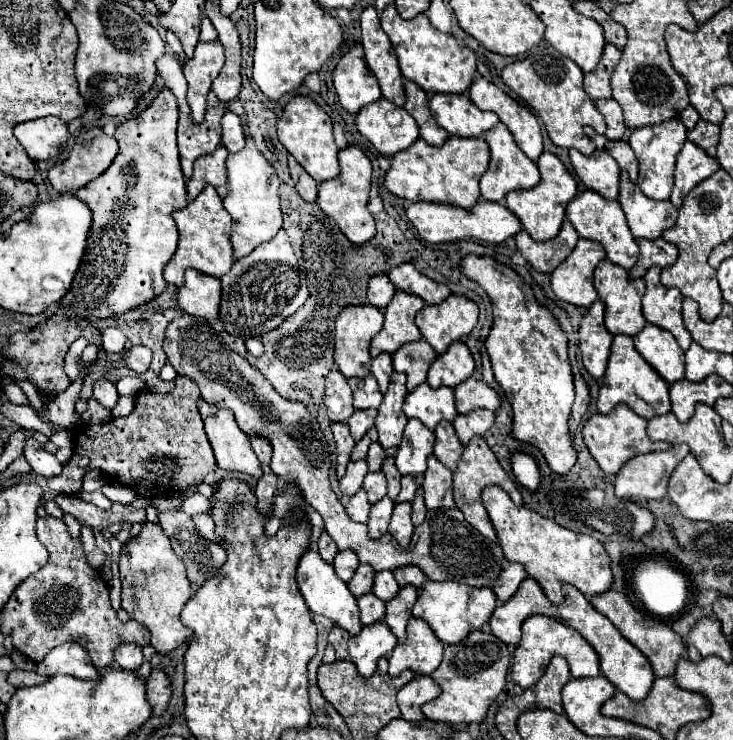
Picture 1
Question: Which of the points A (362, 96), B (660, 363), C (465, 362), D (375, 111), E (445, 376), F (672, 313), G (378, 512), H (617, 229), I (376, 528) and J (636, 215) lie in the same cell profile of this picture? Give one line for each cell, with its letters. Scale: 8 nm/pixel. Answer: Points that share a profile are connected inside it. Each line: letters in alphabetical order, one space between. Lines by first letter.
A
B
C E
D
F
G I
H
J

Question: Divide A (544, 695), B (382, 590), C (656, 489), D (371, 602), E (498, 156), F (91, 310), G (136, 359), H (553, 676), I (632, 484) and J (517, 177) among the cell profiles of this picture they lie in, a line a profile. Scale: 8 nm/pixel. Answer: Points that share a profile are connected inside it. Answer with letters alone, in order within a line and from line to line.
A H
B
C I
D
E J
F
G

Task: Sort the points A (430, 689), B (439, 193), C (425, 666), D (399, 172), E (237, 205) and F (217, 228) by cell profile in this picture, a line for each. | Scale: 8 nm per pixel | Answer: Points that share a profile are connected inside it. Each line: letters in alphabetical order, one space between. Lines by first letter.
A
B D
C
E
F

